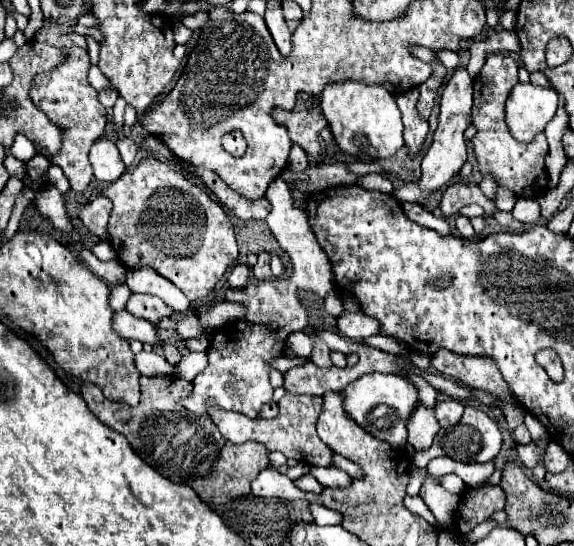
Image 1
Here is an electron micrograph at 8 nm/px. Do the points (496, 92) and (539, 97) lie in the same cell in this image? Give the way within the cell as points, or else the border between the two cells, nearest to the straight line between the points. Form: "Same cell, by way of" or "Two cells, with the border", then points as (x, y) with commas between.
Two cells, with the border (518, 83), (511, 90), (506, 101), (505, 120), (509, 132), (515, 140), (526, 143), (532, 142), (538, 135), (543, 134)

